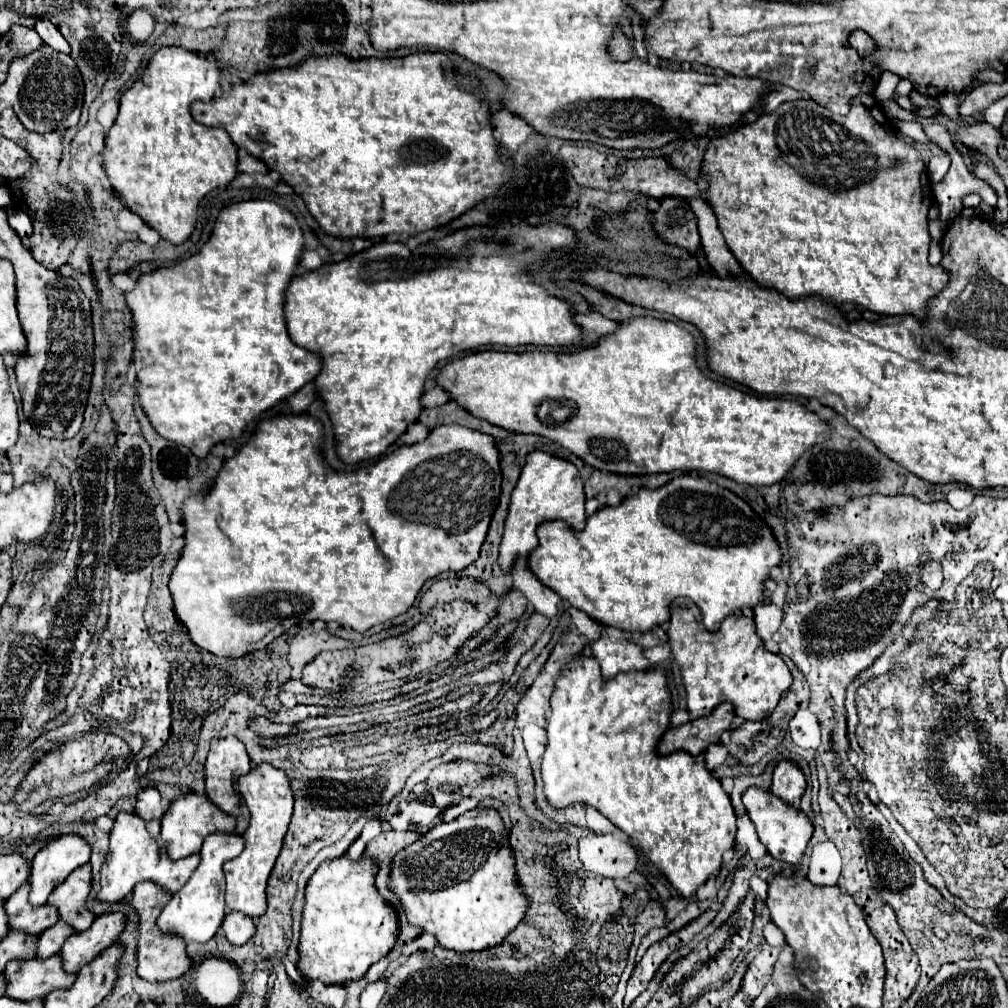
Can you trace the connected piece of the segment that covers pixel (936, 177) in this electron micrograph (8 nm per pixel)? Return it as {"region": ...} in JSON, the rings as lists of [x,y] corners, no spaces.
{"region":[[[932,156],[930,158],[930,164],[928,164],[928,176],[930,176],[930,182],[932,184],[938,184],[944,176],[946,176],[946,172],[948,172],[948,168],[950,168],[950,158],[948,156]]]}

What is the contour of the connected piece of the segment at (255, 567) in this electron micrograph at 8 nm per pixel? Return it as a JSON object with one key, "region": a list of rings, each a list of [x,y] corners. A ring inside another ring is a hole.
{"region":[[[290,414],[290,416],[274,416],[274,418],[266,418],[266,420],[262,420],[262,422],[256,426],[254,434],[252,434],[252,436],[250,436],[250,440],[248,440],[248,442],[246,442],[246,444],[236,452],[236,456],[232,456],[232,458],[224,460],[224,464],[222,464],[220,472],[218,472],[218,474],[216,474],[216,478],[214,478],[214,484],[212,484],[210,492],[208,492],[204,498],[190,496],[190,498],[186,498],[186,500],[184,500],[184,504],[182,504],[182,524],[184,524],[184,528],[186,528],[186,532],[184,532],[184,548],[182,548],[182,556],[180,556],[180,560],[178,560],[178,564],[176,564],[174,572],[172,572],[172,576],[170,576],[168,588],[170,588],[170,592],[172,592],[172,600],[174,600],[174,614],[176,614],[176,620],[186,628],[186,634],[190,636],[190,640],[192,640],[196,646],[200,646],[202,650],[206,650],[206,652],[210,652],[210,654],[214,654],[214,656],[240,658],[240,656],[244,656],[244,654],[248,654],[248,652],[256,652],[256,650],[266,648],[272,640],[276,640],[276,638],[278,638],[278,636],[282,636],[288,628],[292,628],[294,624],[298,624],[298,622],[302,622],[302,620],[338,622],[340,626],[350,626],[350,628],[352,628],[352,630],[356,630],[356,632],[366,632],[368,628],[372,628],[372,626],[376,626],[376,624],[382,624],[382,622],[386,622],[386,620],[390,620],[390,618],[394,618],[394,616],[398,616],[398,614],[406,612],[406,610],[412,606],[412,602],[414,602],[416,594],[420,592],[420,588],[422,588],[422,584],[424,584],[426,580],[430,580],[430,578],[434,578],[434,576],[438,576],[438,574],[442,574],[442,572],[450,572],[450,570],[464,570],[466,566],[470,566],[470,564],[478,558],[478,554],[480,554],[480,546],[484,544],[484,538],[486,538],[486,530],[488,530],[488,524],[490,524],[492,512],[496,510],[496,504],[498,504],[498,496],[500,496],[500,482],[502,482],[502,478],[500,478],[500,476],[502,476],[502,474],[500,474],[500,460],[498,460],[498,454],[496,454],[496,442],[492,442],[492,438],[488,438],[488,434],[480,434],[478,430],[470,430],[470,428],[456,426],[456,424],[452,424],[452,426],[438,426],[438,428],[434,428],[434,430],[428,434],[428,438],[426,438],[424,442],[418,442],[418,444],[397,448],[392,453],[372,462],[372,464],[355,469],[356,472],[334,472],[334,470],[324,462],[324,458],[322,458],[322,456],[320,456],[320,452],[318,452],[320,444],[322,444],[322,424],[320,424],[316,418],[308,416],[308,414]],[[232,602],[240,602],[240,606],[242,606],[242,610],[240,610],[240,612],[242,612],[242,614],[236,614],[236,610],[232,610]]]}

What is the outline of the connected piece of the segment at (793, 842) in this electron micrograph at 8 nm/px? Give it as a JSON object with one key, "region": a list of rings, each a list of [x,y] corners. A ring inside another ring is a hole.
{"region":[[[750,786],[742,794],[742,802],[748,810],[748,816],[756,824],[756,832],[758,832],[760,842],[766,846],[770,856],[774,856],[776,860],[788,862],[788,864],[798,864],[800,858],[804,856],[804,850],[806,850],[806,846],[812,838],[812,832],[814,832],[814,826],[808,820],[808,816],[800,808],[788,806],[784,800],[780,800],[774,794],[770,794],[768,790],[762,790],[756,786]]]}

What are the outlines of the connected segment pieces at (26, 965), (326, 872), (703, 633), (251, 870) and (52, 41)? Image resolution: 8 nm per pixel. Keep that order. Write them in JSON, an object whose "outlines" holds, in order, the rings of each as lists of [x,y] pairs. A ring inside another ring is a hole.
{"outlines":[[[[54,954],[50,958],[30,958],[8,962],[4,976],[8,980],[6,996],[16,1000],[46,998],[56,988],[70,988],[76,974],[62,968],[62,956]]],[[[346,854],[326,860],[318,866],[316,874],[308,880],[306,886],[306,904],[302,914],[302,934],[300,934],[300,972],[306,980],[320,980],[324,984],[346,984],[350,980],[358,980],[366,974],[366,970],[384,958],[398,940],[398,916],[396,910],[384,900],[384,896],[376,890],[374,878],[378,872],[378,864],[372,858],[350,860]]],[[[684,598],[672,602],[668,638],[672,654],[682,670],[690,718],[708,716],[722,702],[732,702],[736,716],[744,720],[764,720],[770,716],[784,690],[792,684],[786,662],[778,654],[766,650],[764,640],[756,634],[752,618],[728,616],[718,632],[708,632],[696,616],[702,618],[694,602]]],[[[268,762],[258,764],[246,776],[240,776],[238,788],[240,788],[242,798],[248,804],[252,818],[244,832],[246,844],[244,844],[242,854],[224,864],[226,906],[230,910],[244,912],[250,918],[258,918],[266,912],[266,882],[280,854],[282,840],[290,824],[290,816],[294,808],[294,794],[290,790],[290,778],[286,776],[286,772],[280,768],[274,768]]],[[[42,20],[42,22],[38,22],[34,28],[36,28],[36,32],[40,34],[40,38],[42,38],[44,44],[52,46],[52,48],[58,50],[58,52],[70,54],[70,46],[68,46],[68,42],[64,40],[64,36],[58,32],[58,28],[56,28],[50,20]]]]}

